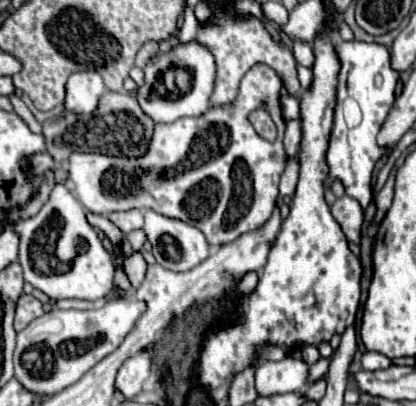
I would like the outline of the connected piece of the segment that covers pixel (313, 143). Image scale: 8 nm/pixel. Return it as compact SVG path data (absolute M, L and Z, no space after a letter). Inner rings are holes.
M329 34L319 36L313 44L313 50L315 80L301 96L301 172L291 212L287 220L283 220L281 232L271 246L263 278L249 296L249 312L245 314L245 322L209 334L203 344L199 356L199 382L207 390L223 386L227 376L241 372L249 362L253 362L255 348L267 342L283 348L293 348L295 344L297 348L307 344L317 346L323 340L329 342L333 334L341 334L349 324L355 322L355 314L359 310L361 264L359 258L349 250L343 230L333 220L331 210L323 200L323 178L327 178L325 150L333 122L339 60L335 58Z

